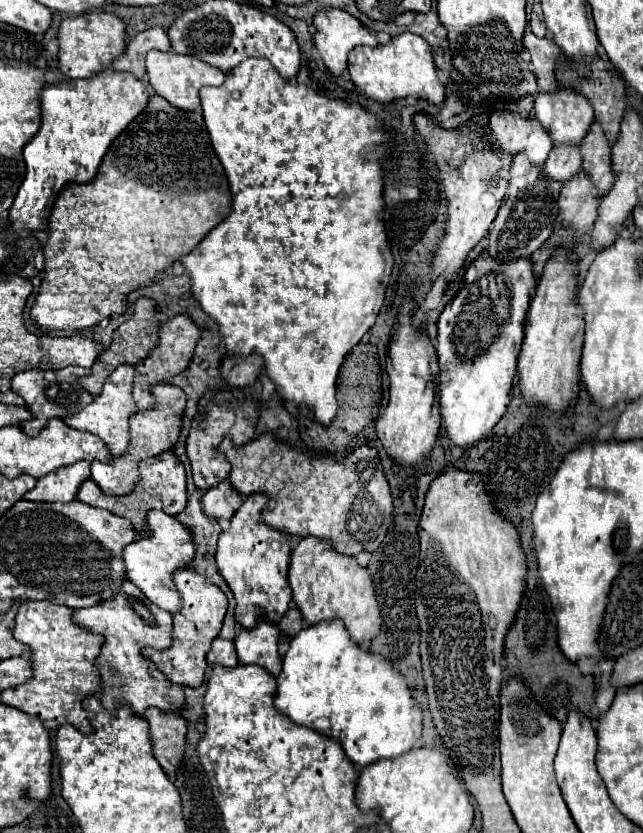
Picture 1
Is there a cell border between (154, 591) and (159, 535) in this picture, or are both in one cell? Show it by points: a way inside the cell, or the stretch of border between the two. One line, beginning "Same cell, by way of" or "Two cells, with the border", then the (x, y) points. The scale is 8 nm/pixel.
Same cell, by way of (152, 593), (148, 586), (164, 547)

